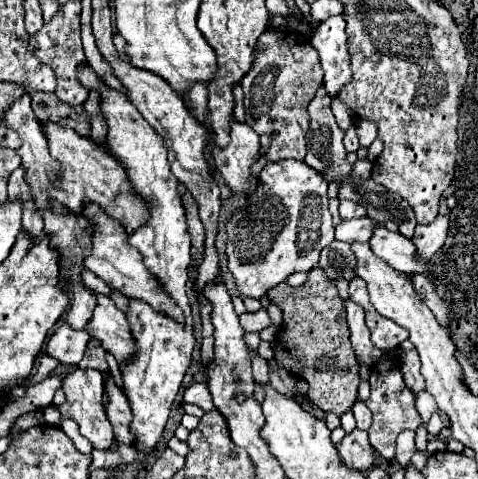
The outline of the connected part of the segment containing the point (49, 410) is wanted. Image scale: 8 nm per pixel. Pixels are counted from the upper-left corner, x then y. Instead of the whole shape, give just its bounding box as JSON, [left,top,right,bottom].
[43,405,61,427]

